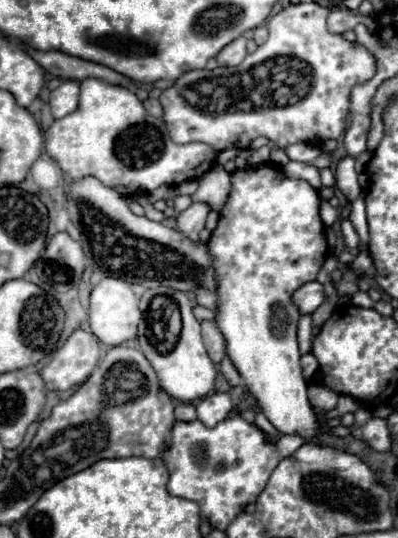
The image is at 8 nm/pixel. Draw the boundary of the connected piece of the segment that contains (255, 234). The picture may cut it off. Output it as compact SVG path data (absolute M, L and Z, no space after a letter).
M277 165L237 169L231 175L231 183L233 187L229 201L223 207L219 225L209 239L219 283L219 311L215 315L215 323L225 335L229 359L237 367L245 387L257 399L271 425L281 435L301 435L303 441L313 441L323 429L307 395L307 381L303 377L301 353L297 347L297 323L301 313L291 303L291 295L303 283L315 281L329 253L325 227L319 217L321 197L311 183L285 177L283 169Z

